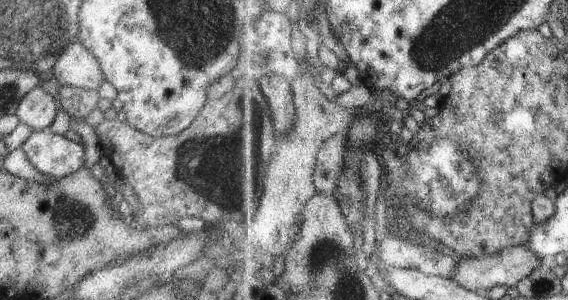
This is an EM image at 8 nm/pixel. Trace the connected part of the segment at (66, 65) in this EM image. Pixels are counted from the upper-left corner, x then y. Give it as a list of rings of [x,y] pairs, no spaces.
[[[80,40],[70,43],[54,63],[51,75],[61,86],[96,91],[105,81],[105,75],[100,62],[82,45]]]

